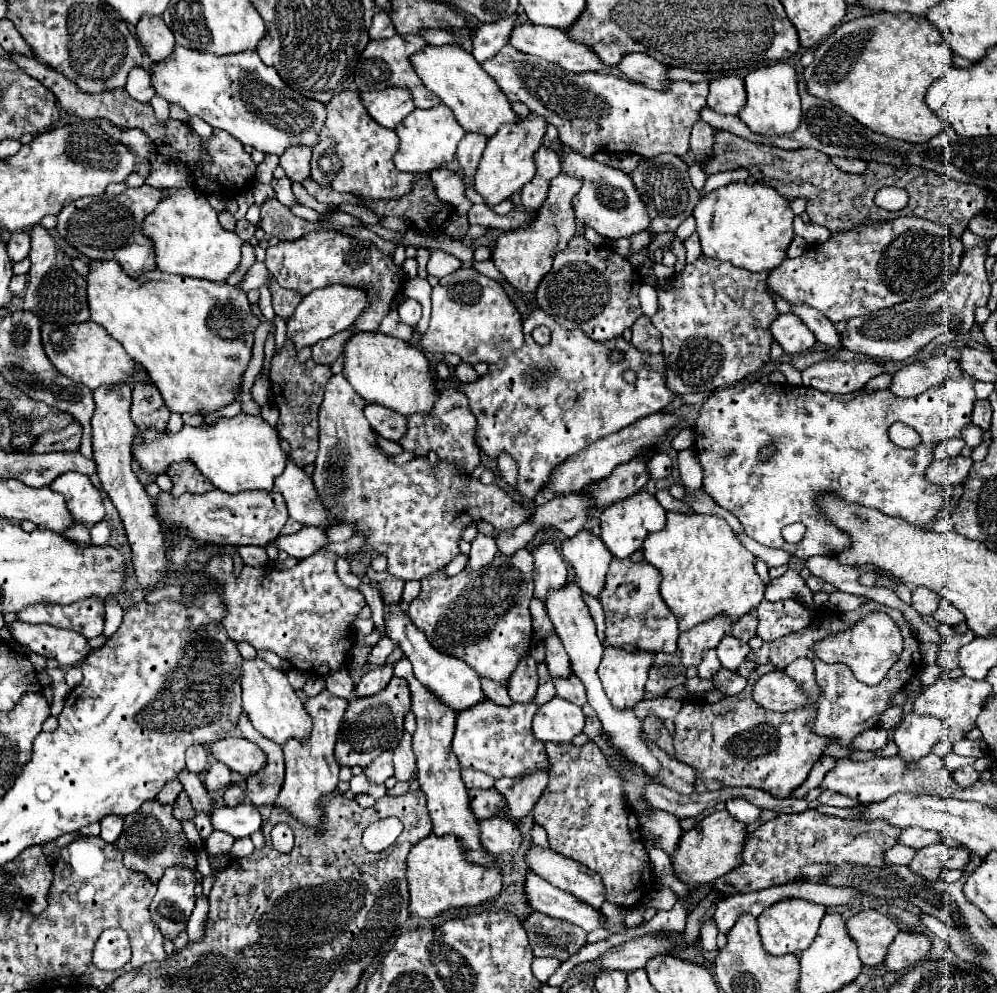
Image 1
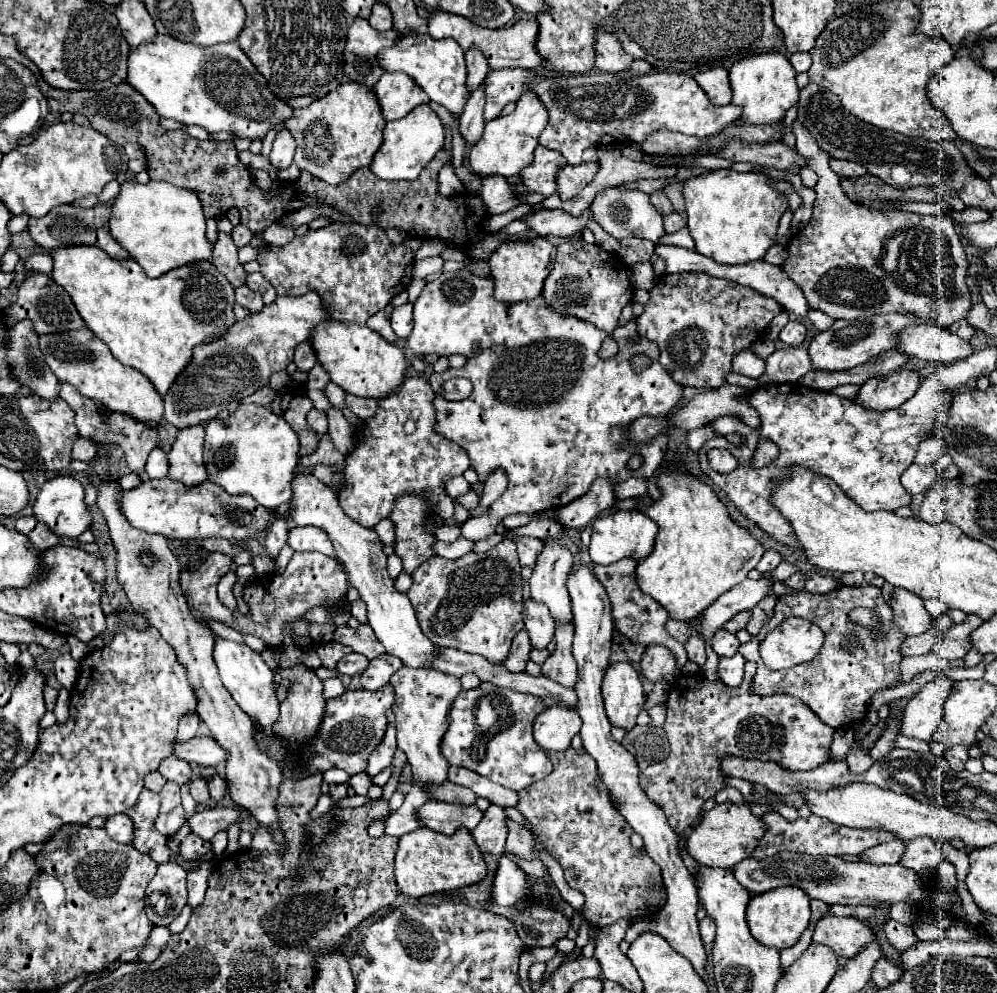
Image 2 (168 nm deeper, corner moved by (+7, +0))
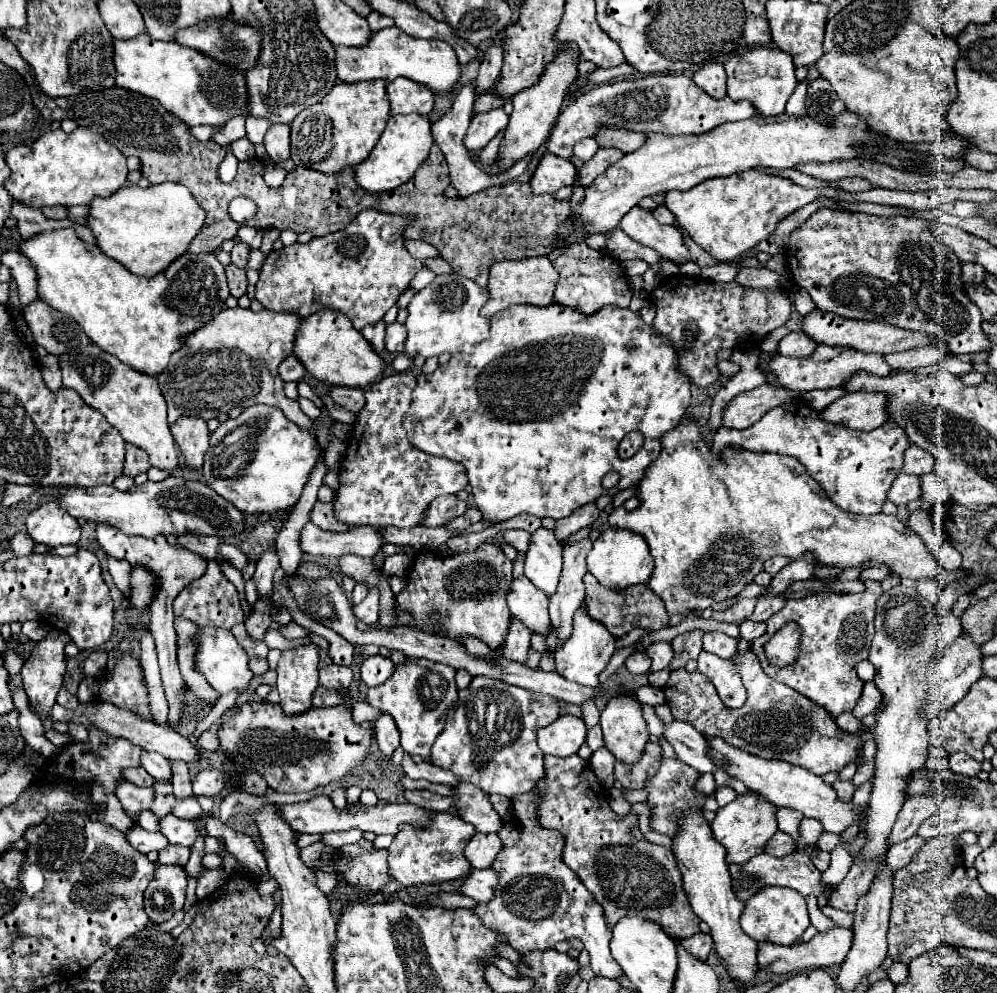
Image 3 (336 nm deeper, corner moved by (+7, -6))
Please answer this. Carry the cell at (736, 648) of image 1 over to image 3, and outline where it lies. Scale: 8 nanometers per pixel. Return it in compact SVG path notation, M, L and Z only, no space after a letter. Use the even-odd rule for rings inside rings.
M719 631L703 635L703 649L719 655L723 659L731 659L737 653L737 643L739 643L739 639L733 639L725 633L719 633Z

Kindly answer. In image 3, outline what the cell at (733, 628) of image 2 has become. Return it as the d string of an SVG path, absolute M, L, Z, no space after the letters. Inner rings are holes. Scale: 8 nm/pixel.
M745 597L745 599L741 599L741 601L737 601L733 607L729 607L727 611L715 611L715 613L713 613L713 619L739 625L745 617L749 617L749 615L753 613L755 603L757 603L757 599L747 599L747 597Z

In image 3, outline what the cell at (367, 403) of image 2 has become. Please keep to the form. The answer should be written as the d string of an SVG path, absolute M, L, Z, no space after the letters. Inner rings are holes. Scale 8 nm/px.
M333 387L329 391L329 397L337 405L341 405L347 411L353 411L353 413L361 411L361 407L363 407L363 391L355 389L355 387Z

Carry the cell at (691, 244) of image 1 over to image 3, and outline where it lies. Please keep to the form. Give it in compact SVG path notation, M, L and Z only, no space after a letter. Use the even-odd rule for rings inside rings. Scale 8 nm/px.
M659 205L659 207L651 209L651 215L653 215L659 223L665 223L665 225L675 225L675 217L671 215L671 211L669 211L665 205Z

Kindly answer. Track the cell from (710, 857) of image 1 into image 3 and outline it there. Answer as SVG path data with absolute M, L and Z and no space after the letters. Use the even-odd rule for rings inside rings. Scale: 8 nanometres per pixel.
M745 793L745 795L737 795L735 801L731 801L729 805L721 807L711 823L713 835L715 839L727 849L727 863L747 863L751 857L759 855L765 847L765 843L773 837L773 833L777 831L777 819L775 819L777 807L773 803L767 803L767 799L763 799L761 795L755 793Z

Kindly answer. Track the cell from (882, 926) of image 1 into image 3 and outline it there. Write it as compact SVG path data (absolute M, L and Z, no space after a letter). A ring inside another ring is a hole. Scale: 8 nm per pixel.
M835 927L831 931L817 933L809 941L799 941L799 943L793 943L787 947L763 941L763 943L759 943L759 951L757 951L757 967L761 971L769 971L775 975L789 975L789 973L799 973L799 971L807 971L807 969L841 965L845 955L851 949L851 941L853 941L851 929L845 929L845 927Z

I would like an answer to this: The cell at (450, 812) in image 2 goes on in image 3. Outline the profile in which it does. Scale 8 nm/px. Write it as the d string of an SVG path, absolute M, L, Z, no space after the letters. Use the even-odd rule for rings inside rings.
M327 795L313 797L303 803L293 803L293 805L279 805L279 815L283 817L285 823L291 825L293 831L297 833L335 833L335 831L351 831L351 829L361 829L361 831L371 831L375 835L395 835L399 831L401 823L411 823L415 827L427 827L431 811L423 811L421 807L411 807L411 803L387 803L387 805L363 805L361 801L347 805L343 811L335 809L331 799Z

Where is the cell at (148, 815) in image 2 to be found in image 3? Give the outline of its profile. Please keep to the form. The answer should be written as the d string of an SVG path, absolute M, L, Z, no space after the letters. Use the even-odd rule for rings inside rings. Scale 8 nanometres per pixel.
M123 779L117 787L115 787L115 795L121 801L123 809L127 811L127 815L135 817L137 813L141 813L143 809L149 809L151 799L153 799L153 791L147 787L137 787L133 783L129 783L127 779Z

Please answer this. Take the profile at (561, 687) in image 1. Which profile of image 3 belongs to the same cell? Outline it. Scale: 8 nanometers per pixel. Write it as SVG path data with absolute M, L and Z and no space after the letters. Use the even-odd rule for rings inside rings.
M581 539L575 543L567 543L563 547L563 571L557 585L557 591L549 597L549 615L551 625L555 627L561 641L571 637L571 623L575 611L581 607L585 597L583 575L587 573L587 553L591 551L593 541Z

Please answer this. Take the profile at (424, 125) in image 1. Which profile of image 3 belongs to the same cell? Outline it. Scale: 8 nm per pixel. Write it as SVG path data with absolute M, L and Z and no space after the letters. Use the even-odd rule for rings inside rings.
M415 113L391 115L391 119L389 119L381 139L377 141L375 149L371 151L371 155L355 167L357 185L371 193L383 193L383 191L391 191L391 189L407 183L407 179L411 179L411 175L415 175L415 171L419 169L423 159L427 159L431 145L433 145L431 123L427 117L421 117Z

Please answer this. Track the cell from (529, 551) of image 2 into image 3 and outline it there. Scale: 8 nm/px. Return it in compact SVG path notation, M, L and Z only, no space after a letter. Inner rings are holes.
M509 529L503 533L503 541L513 545L517 551L527 551L529 547L529 533L521 529Z

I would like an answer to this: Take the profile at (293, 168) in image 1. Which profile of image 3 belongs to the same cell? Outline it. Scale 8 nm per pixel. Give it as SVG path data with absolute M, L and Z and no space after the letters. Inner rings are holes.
M271 125L265 133L263 145L275 163L289 159L289 125Z

